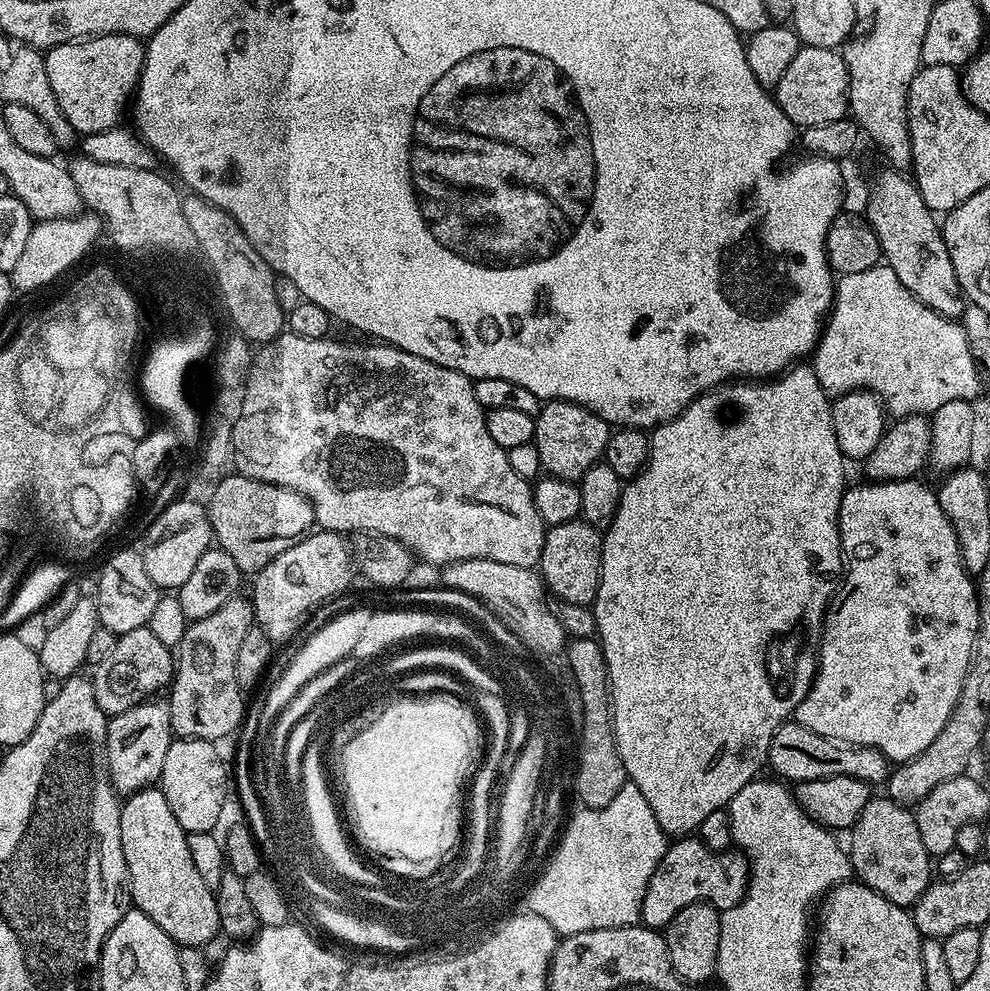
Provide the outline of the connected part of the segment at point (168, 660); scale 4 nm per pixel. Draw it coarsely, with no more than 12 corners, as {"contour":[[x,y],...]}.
{"contour":[[145,626],[116,637],[91,677],[111,718],[171,685],[173,649]]}

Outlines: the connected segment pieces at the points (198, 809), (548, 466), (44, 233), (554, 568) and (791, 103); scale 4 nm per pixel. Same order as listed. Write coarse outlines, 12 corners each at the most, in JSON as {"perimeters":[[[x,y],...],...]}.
{"perimeters":[[[173,739],[158,781],[184,832],[212,832],[228,768],[211,740]],[[565,400],[536,415],[547,475],[578,482],[601,463],[610,425]],[[99,216],[33,223],[10,273],[17,293],[70,271],[101,235]],[[577,518],[545,531],[538,571],[565,604],[591,606],[602,536]],[[801,46],[774,89],[797,129],[849,115],[835,48]]]}

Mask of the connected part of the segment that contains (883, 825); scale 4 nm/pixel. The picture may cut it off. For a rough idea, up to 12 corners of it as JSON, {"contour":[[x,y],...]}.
{"contour":[[873,795],[846,851],[859,883],[903,908],[934,864],[911,807]]}

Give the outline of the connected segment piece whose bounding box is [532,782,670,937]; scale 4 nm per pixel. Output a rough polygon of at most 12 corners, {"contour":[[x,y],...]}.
{"contour":[[625,782],[584,808],[532,904],[561,937],[640,924],[670,843]]}

